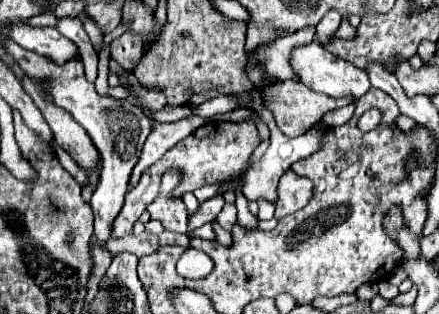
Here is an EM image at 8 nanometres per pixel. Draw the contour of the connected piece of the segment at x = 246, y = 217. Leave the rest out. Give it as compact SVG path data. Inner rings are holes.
M235 191L235 195L238 224L249 230L258 229L258 219L250 213L247 199L240 193L240 191Z

